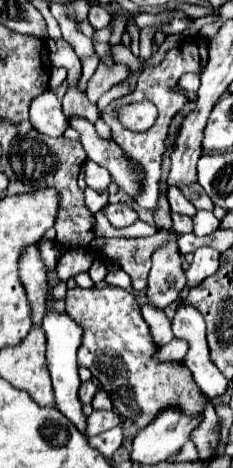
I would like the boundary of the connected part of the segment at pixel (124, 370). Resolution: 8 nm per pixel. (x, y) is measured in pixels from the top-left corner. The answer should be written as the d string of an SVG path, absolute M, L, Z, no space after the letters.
M114 286L90 290L74 288L66 294L66 312L84 328L82 346L78 350L80 366L98 378L100 388L110 396L118 414L132 420L138 430L152 424L166 408L178 408L186 416L204 414L208 400L194 382L192 372L182 362L162 362L156 358L158 346L132 292Z

